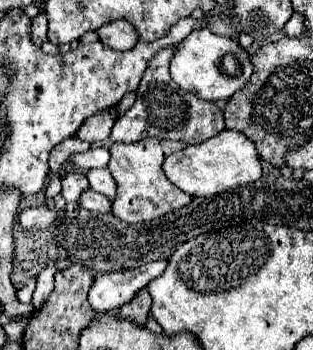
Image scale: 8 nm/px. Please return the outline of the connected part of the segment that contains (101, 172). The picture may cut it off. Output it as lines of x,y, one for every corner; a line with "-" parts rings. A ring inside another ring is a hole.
92,169
92,171
88,171
86,177
88,177
90,187
92,187
94,191
106,195
108,199
114,197
116,187
114,187
114,179
112,179
112,175
110,175
108,169

